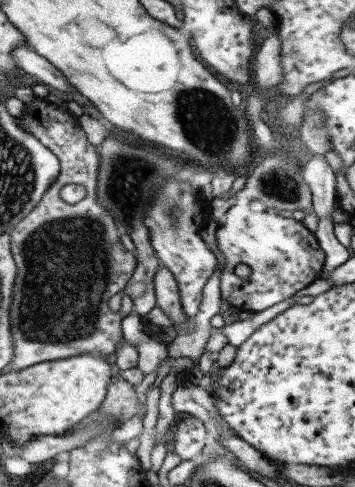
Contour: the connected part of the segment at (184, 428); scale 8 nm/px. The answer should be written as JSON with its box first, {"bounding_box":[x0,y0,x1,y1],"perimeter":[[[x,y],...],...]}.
{"bounding_box":[173,415,208,460],"perimeter":[[[192,415],[177,423],[173,452],[182,460],[196,459],[208,440],[206,426],[199,418]]]}

